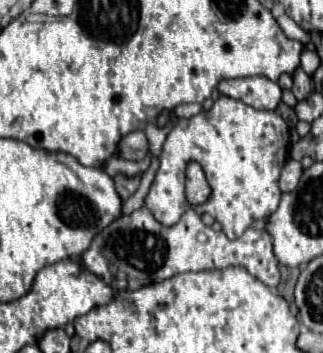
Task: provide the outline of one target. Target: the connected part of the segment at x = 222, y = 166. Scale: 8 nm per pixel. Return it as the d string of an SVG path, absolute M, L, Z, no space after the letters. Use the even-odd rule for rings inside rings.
M220 95L210 111L200 111L190 119L178 119L170 129L162 147L160 169L144 199L144 207L148 207L154 219L164 227L174 225L186 211L186 165L196 161L202 165L208 185L212 187L210 199L202 203L198 211L210 213L222 225L222 231L230 239L236 239L256 219L264 219L276 211L280 203L278 177L286 155L288 125L276 111L258 111L238 99ZM260 123L268 123L270 127L260 131Z

